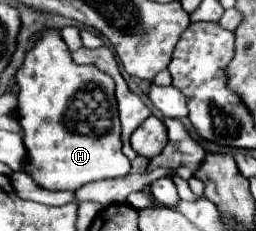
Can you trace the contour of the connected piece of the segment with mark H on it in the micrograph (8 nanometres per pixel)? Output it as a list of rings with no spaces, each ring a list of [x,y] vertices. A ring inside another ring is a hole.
[[[44,30],[42,40],[38,40],[34,50],[26,54],[22,68],[16,72],[16,82],[20,84],[18,120],[26,146],[24,172],[30,174],[30,178],[38,186],[48,190],[78,190],[88,182],[118,178],[130,172],[130,160],[122,154],[120,120],[112,78],[96,70],[96,66],[74,64],[70,58],[70,50],[68,46],[64,46],[58,30]]]

